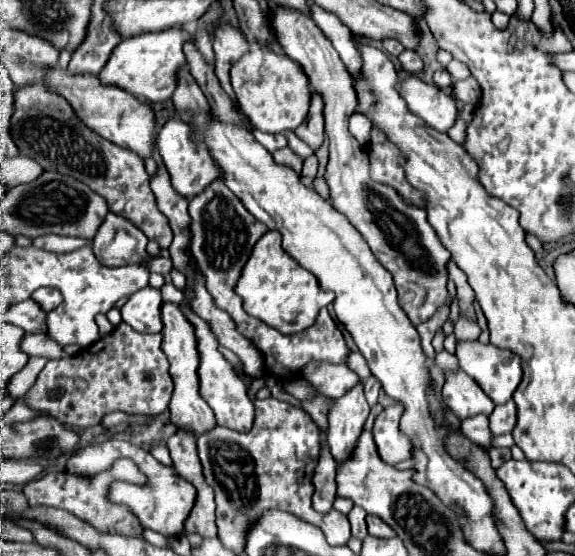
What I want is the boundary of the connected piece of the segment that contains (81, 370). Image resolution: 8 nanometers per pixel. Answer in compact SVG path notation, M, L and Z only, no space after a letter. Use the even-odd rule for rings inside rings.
M121 323L107 337L93 343L81 355L49 361L45 369L39 373L35 385L27 391L27 403L35 409L37 407L43 411L47 409L51 415L55 415L55 419L63 421L65 425L75 425L85 429L91 425L99 425L103 415L111 411L121 411L121 409L141 409L139 413L143 415L159 415L167 409L171 395L173 395L173 381L169 375L167 357L161 351L161 335L137 333L129 325Z

